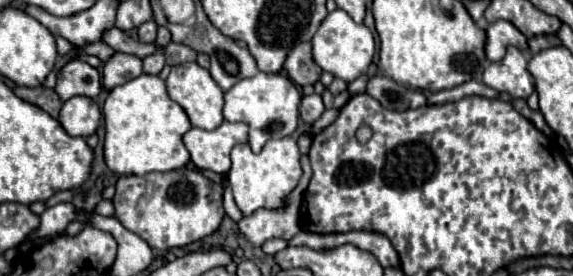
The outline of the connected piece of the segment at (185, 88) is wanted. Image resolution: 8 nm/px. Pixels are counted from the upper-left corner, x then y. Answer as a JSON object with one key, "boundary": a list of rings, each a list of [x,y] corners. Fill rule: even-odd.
{"boundary":[[[195,61],[193,63],[179,63],[179,65],[171,67],[171,73],[165,83],[167,83],[169,97],[185,109],[193,127],[217,129],[223,123],[223,113],[221,113],[223,111],[223,89],[213,81],[213,77],[207,69],[203,69]]]}

